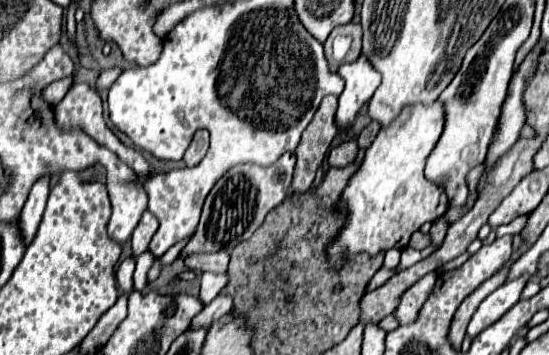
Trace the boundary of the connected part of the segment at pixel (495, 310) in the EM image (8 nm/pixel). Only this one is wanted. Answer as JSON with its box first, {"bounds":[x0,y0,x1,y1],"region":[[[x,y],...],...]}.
{"bounds":[468,275,530,339],"region":[[[522,275],[514,281],[504,283],[502,287],[498,287],[494,293],[490,293],[480,307],[476,309],[476,313],[472,315],[470,323],[468,323],[468,337],[476,339],[486,327],[490,327],[492,323],[496,323],[518,299],[520,299],[520,291],[526,285],[526,281],[530,279],[530,275]]]}

